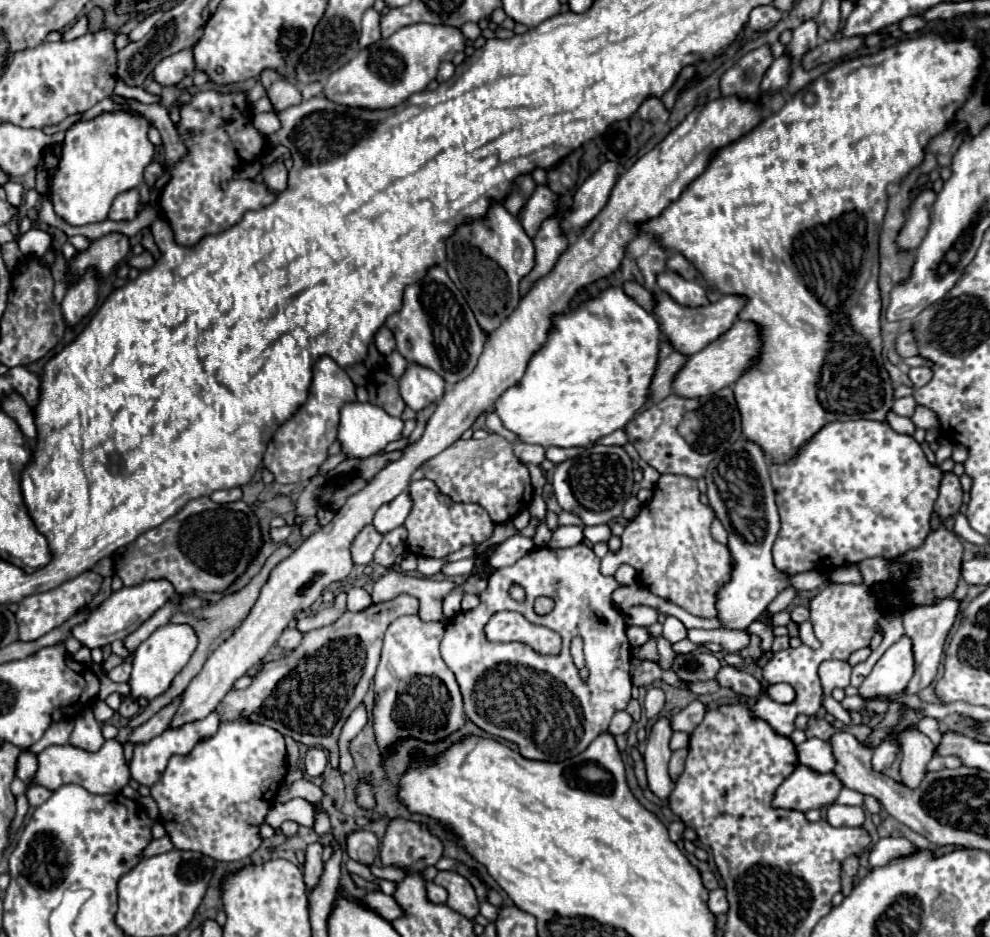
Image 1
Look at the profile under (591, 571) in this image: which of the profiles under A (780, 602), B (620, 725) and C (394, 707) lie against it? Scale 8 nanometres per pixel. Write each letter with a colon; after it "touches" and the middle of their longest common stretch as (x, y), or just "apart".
A: apart
B: touches (612, 717)
C: touches (452, 673)

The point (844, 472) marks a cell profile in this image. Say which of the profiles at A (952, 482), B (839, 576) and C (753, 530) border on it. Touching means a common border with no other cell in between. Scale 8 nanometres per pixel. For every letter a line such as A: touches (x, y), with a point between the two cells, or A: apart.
A: touches (938, 491)
B: touches (840, 567)
C: touches (778, 533)

